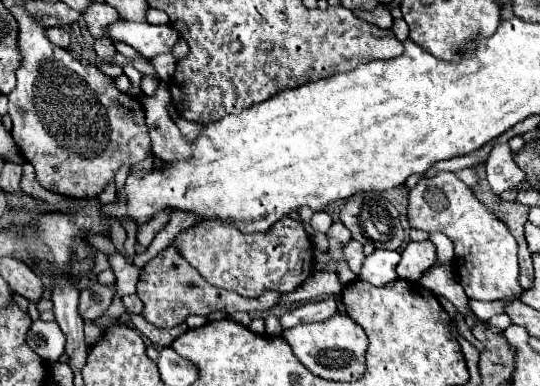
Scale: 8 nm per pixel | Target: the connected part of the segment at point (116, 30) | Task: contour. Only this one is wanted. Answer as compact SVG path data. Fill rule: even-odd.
M115 21L109 27L109 35L117 41L131 45L145 57L155 57L159 53L169 53L179 39L179 33L171 25L151 25L133 21Z

